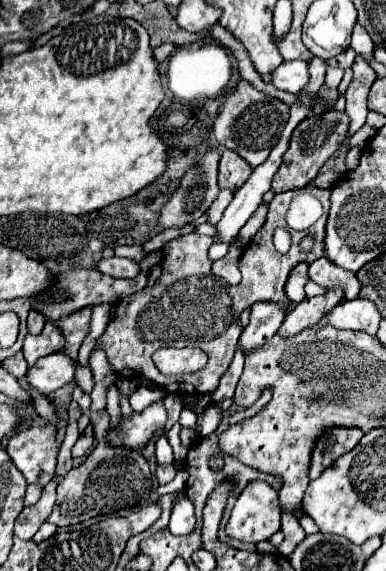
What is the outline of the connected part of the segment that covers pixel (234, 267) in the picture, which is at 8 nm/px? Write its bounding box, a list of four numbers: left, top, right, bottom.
[213,245,243,285]

